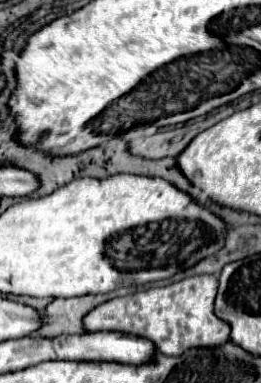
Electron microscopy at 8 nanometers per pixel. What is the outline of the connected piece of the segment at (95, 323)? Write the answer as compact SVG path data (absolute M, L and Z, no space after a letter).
M193 275L187 279L181 279L177 283L165 285L165 287L153 287L147 291L139 291L125 297L109 299L95 309L91 309L83 317L83 329L85 331L121 331L121 333L135 333L139 337L151 339L159 351L167 355L183 355L187 349L193 347L221 347L229 339L229 327L215 317L213 313L213 301L215 301L215 287L217 279L213 275Z

